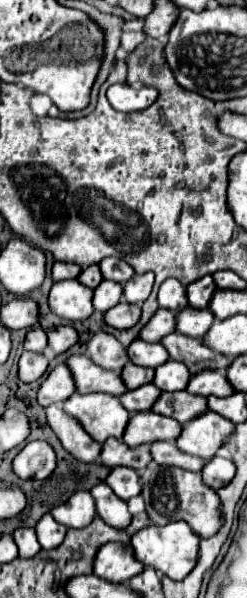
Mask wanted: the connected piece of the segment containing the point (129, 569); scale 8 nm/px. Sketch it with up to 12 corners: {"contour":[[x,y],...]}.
{"contour":[[108,542],[94,558],[94,574],[128,582],[144,570],[130,544]]}

